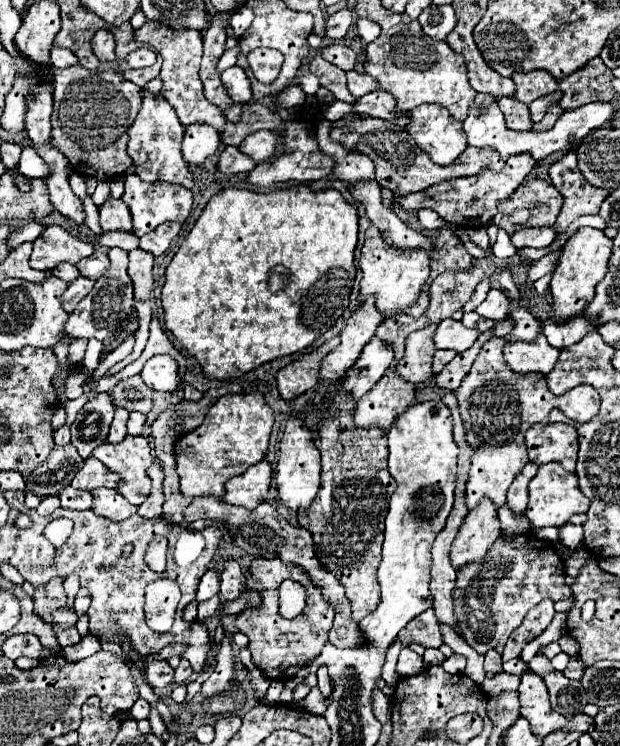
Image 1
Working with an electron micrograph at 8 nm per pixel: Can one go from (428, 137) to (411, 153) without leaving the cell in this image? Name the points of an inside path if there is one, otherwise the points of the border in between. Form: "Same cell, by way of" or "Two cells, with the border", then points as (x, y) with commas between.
Two cells, with the border (404, 128), (417, 143), (417, 146), (424, 150), (429, 155), (429, 158), (439, 166), (453, 164), (468, 145)

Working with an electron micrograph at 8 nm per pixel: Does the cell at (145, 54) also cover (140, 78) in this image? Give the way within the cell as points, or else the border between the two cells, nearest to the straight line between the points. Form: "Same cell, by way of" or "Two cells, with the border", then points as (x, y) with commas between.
Two cells, with the border (123, 68), (152, 67), (152, 65), (155, 65), (157, 62)

